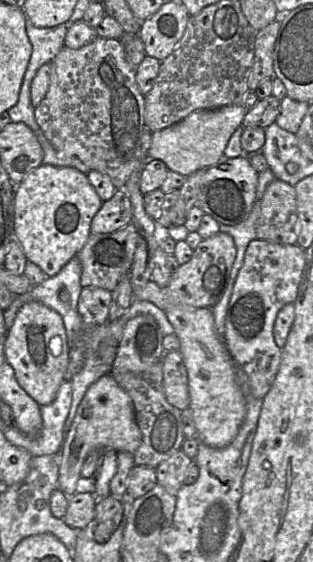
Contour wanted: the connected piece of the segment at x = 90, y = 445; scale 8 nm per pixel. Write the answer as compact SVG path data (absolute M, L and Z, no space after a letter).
M111 374L104 375L88 388L77 408L62 450L58 488L69 498L76 493L82 466L92 452L115 450L134 454L141 443L142 434L136 423L131 397Z

